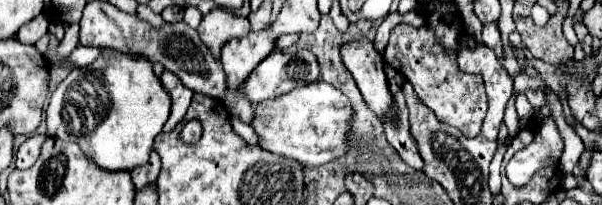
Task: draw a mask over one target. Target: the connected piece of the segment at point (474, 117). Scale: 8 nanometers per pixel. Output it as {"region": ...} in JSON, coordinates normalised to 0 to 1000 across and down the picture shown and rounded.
{"region":[[[663,112],[650,151],[650,190],[636,268],[650,327],[666,346],[673,385],[686,405],[699,493],[713,532],[719,532],[736,600],[766,629],[766,649],[774,668],[786,673],[794,659],[811,527],[802,385],[797,366],[766,346],[756,298],[756,259],[736,239],[723,200],[719,161],[709,161],[709,141],[703,132],[693,141],[693,132]]]}

